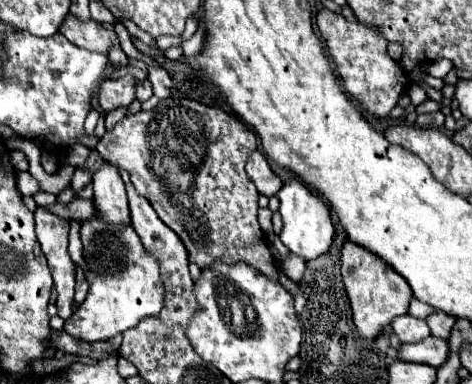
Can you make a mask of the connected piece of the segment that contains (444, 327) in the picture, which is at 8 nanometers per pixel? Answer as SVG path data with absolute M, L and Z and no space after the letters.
M436 311L432 313L428 319L426 319L432 335L436 337L442 337L442 339L448 339L450 331L452 331L452 325L454 325L454 317L452 315L446 315L442 311Z

